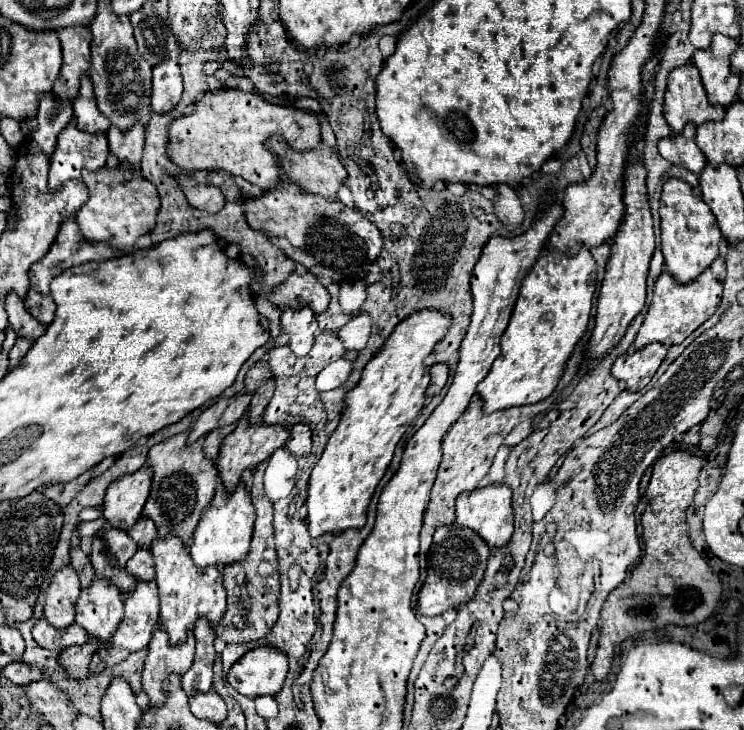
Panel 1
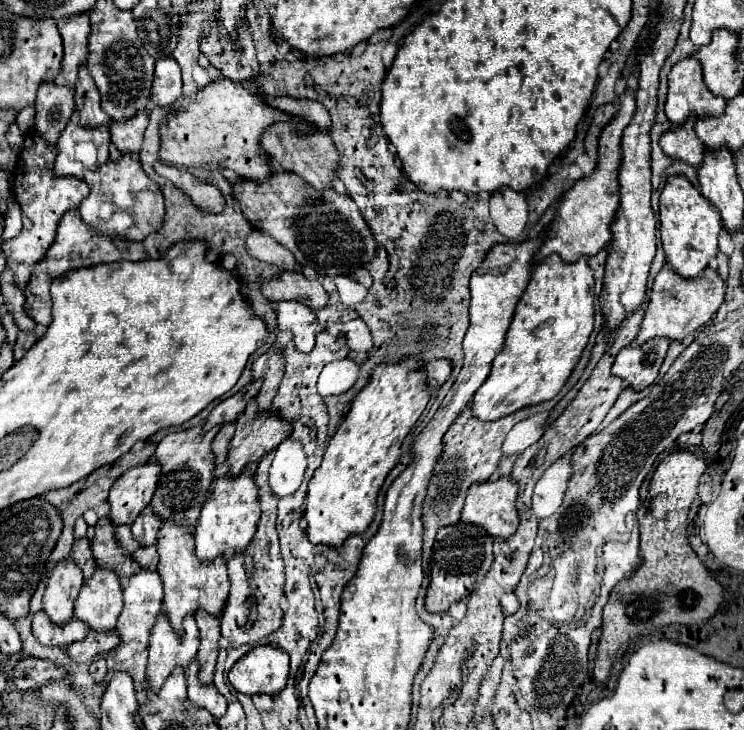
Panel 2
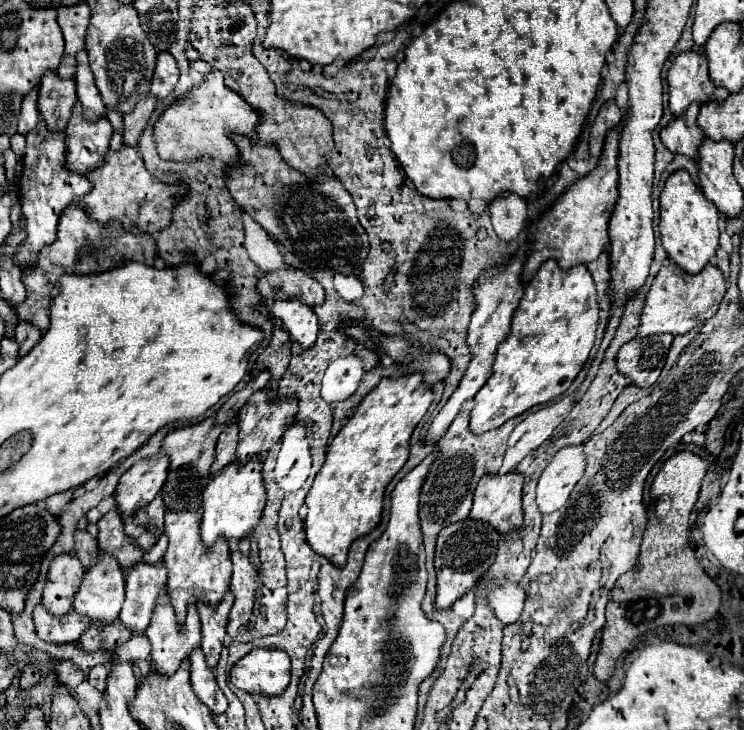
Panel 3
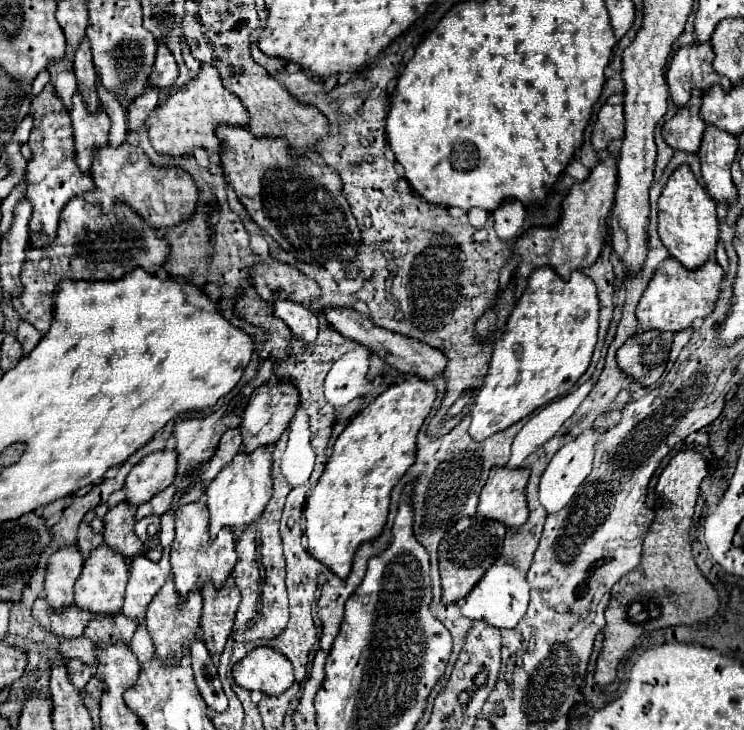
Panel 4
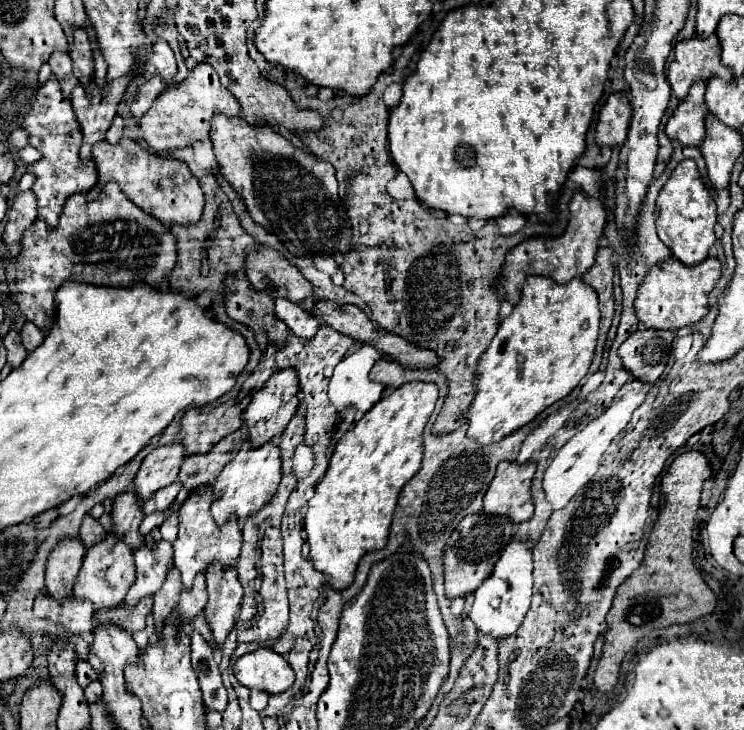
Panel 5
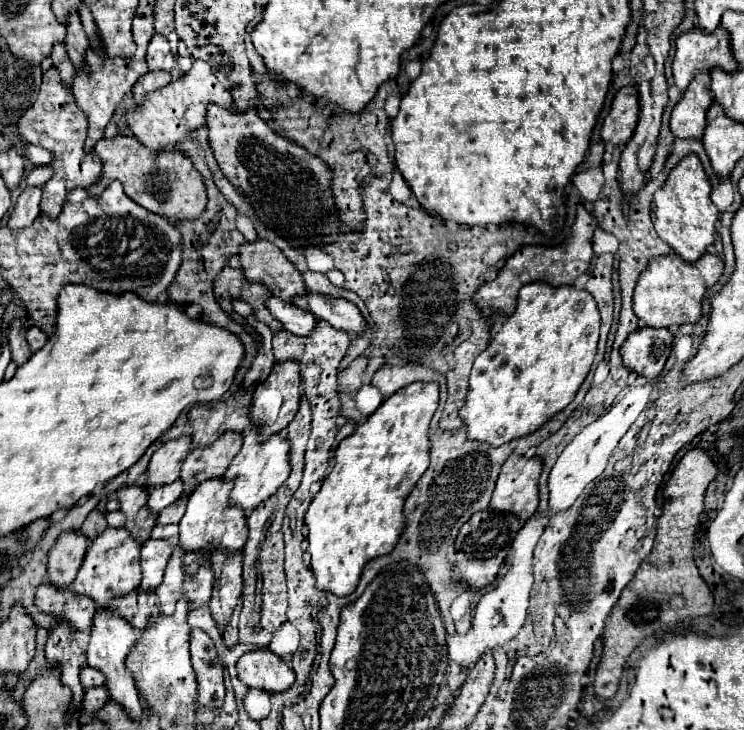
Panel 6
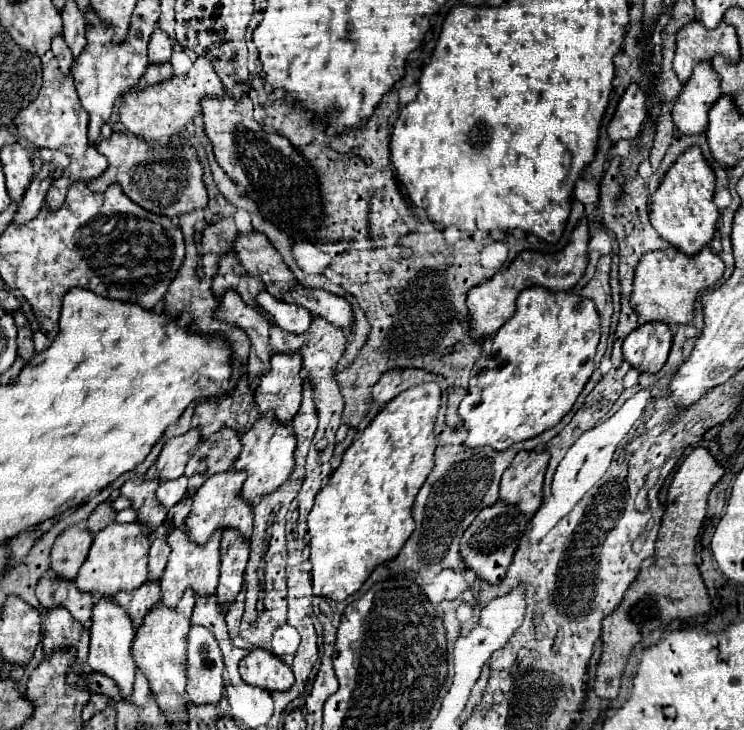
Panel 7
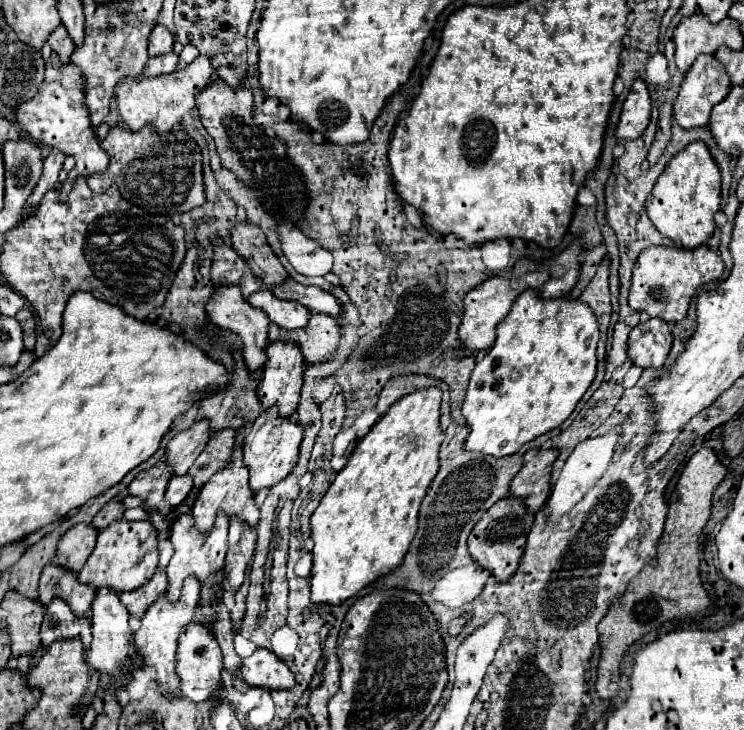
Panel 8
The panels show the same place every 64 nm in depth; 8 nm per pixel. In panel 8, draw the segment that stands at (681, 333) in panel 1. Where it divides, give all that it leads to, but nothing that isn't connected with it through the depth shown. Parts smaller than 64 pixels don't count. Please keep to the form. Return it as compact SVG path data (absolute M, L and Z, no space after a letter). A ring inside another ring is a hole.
M700 246L694 250L684 248L646 248L632 270L632 286L628 304L632 310L644 312L650 318L660 318L664 322L682 322L688 316L688 308L692 296L702 284L714 282L722 276L724 262L712 252L708 246Z

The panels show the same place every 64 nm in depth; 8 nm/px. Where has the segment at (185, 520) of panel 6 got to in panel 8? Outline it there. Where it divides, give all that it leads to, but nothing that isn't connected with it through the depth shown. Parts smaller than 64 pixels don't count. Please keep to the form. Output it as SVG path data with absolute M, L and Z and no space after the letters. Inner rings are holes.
M242 434L236 436L236 448L234 448L234 454L232 454L232 460L230 464L216 472L200 490L194 506L192 506L192 518L194 518L194 524L196 524L196 530L200 534L208 534L212 528L214 528L214 520L218 514L226 514L228 518L232 516L238 516L240 520L244 520L244 524L256 528L258 524L258 518L260 518L260 510L256 508L254 504L254 494L248 486L248 470L246 466L242 464Z

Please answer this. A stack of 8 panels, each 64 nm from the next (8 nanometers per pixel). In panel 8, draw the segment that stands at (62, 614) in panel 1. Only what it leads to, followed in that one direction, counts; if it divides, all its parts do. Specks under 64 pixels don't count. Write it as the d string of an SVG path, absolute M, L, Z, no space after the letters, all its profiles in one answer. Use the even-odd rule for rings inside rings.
M76 524L72 526L62 538L60 544L56 548L56 556L54 556L54 564L56 566L64 566L66 570L78 572L86 558L90 556L90 552L94 550L96 544L96 530L88 524Z

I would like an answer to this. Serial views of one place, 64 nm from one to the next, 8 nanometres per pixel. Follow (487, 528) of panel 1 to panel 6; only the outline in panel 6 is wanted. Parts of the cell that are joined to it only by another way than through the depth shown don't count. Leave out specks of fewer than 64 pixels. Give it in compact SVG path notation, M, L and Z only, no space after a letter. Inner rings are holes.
M512 454L496 480L490 506L498 512L512 512L522 520L522 524L532 518L538 508L538 476L542 470L540 458L524 458Z

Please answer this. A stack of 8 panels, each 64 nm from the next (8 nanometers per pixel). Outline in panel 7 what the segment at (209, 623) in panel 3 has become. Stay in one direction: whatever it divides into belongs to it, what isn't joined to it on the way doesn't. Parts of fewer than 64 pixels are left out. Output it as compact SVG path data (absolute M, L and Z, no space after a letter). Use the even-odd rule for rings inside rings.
M224 530L220 546L220 582L216 590L218 606L222 610L228 610L236 600L238 592L242 590L248 554L248 542L244 542L244 538L238 532Z

